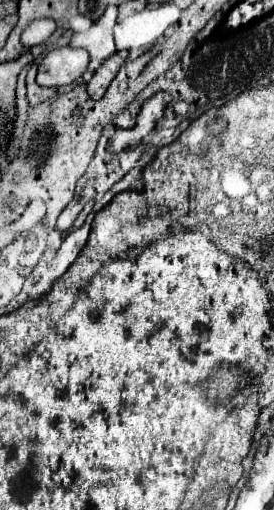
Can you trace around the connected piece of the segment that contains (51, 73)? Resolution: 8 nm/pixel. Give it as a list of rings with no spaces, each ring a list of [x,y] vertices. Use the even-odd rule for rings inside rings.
[[[61,47],[47,53],[37,71],[37,83],[43,87],[61,87],[77,81],[89,65],[85,49]]]

